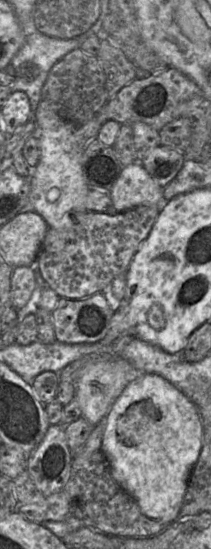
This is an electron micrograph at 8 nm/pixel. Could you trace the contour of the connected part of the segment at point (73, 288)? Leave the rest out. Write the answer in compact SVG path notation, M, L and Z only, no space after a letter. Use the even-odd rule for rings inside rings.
M150 205L137 206L116 215L86 211L76 216L76 222L70 229L49 228L36 260L36 270L39 270L47 286L60 297L79 300L102 293L117 275L127 272L134 254L148 236L158 212L158 207Z

